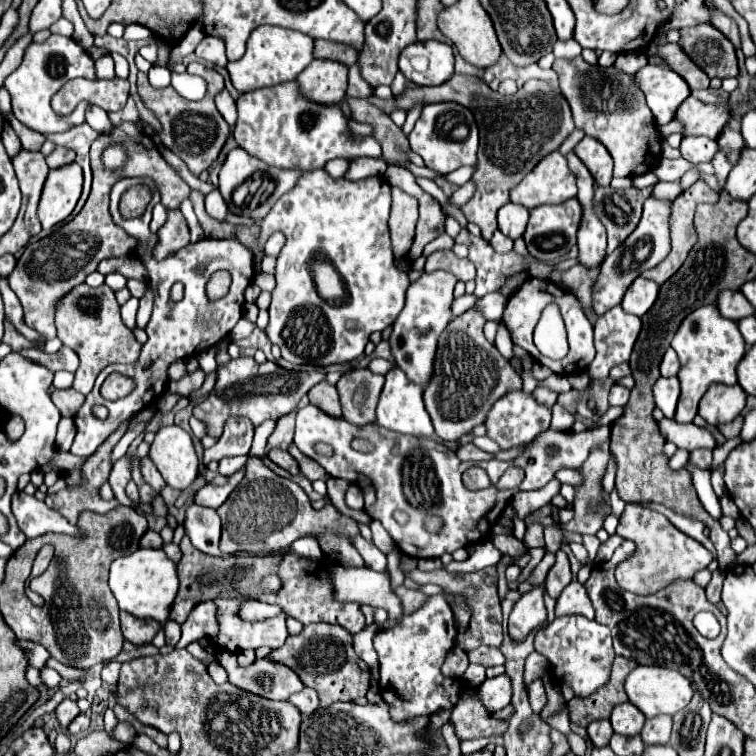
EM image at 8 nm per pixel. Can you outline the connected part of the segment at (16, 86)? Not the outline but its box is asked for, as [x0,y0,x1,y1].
[5,35,95,133]

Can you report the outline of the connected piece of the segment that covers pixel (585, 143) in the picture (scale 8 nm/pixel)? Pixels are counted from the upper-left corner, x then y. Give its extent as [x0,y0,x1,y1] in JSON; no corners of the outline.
[573,137,613,187]

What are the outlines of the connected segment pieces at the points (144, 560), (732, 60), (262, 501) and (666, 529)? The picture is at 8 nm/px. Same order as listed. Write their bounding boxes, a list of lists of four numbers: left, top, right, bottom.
[[109,549,179,648],[681,25,737,77],[217,459,363,567],[615,503,713,595]]

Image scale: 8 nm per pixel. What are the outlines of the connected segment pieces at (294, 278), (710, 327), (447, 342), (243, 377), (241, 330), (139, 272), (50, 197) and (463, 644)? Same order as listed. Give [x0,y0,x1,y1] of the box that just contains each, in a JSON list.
[[257,169,411,365],[671,305,747,423],[423,309,521,441],[193,357,325,439],[230,317,256,340],[97,255,147,281],[39,163,83,229],[409,567,503,651]]

